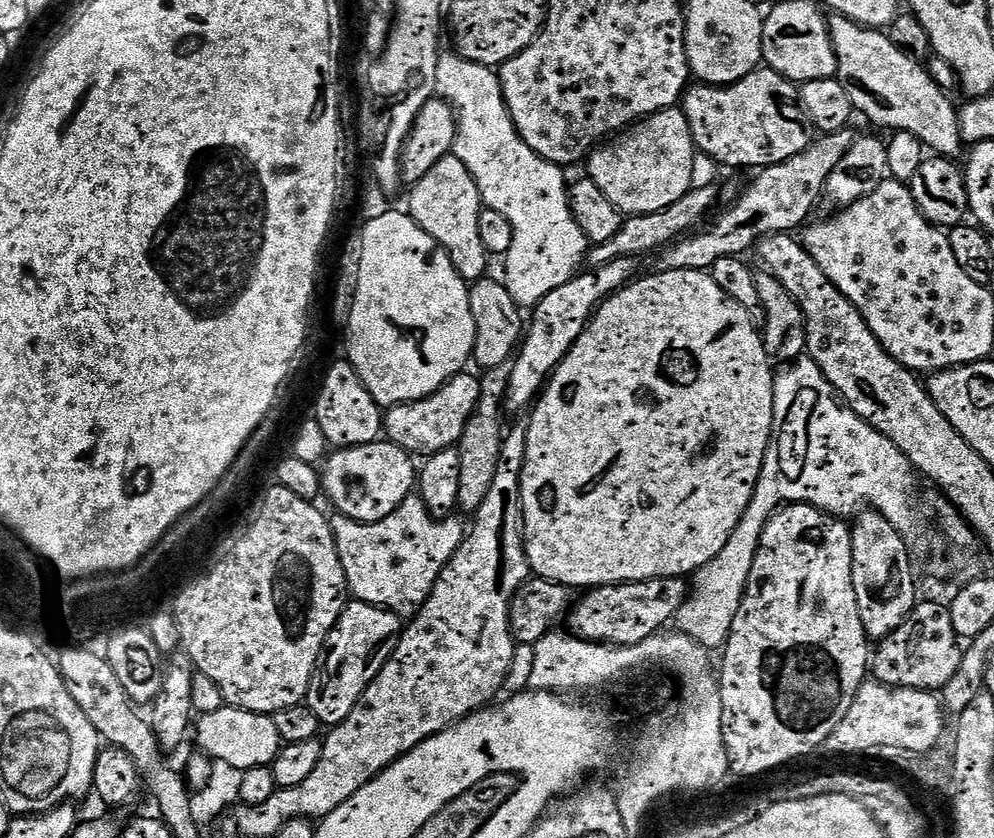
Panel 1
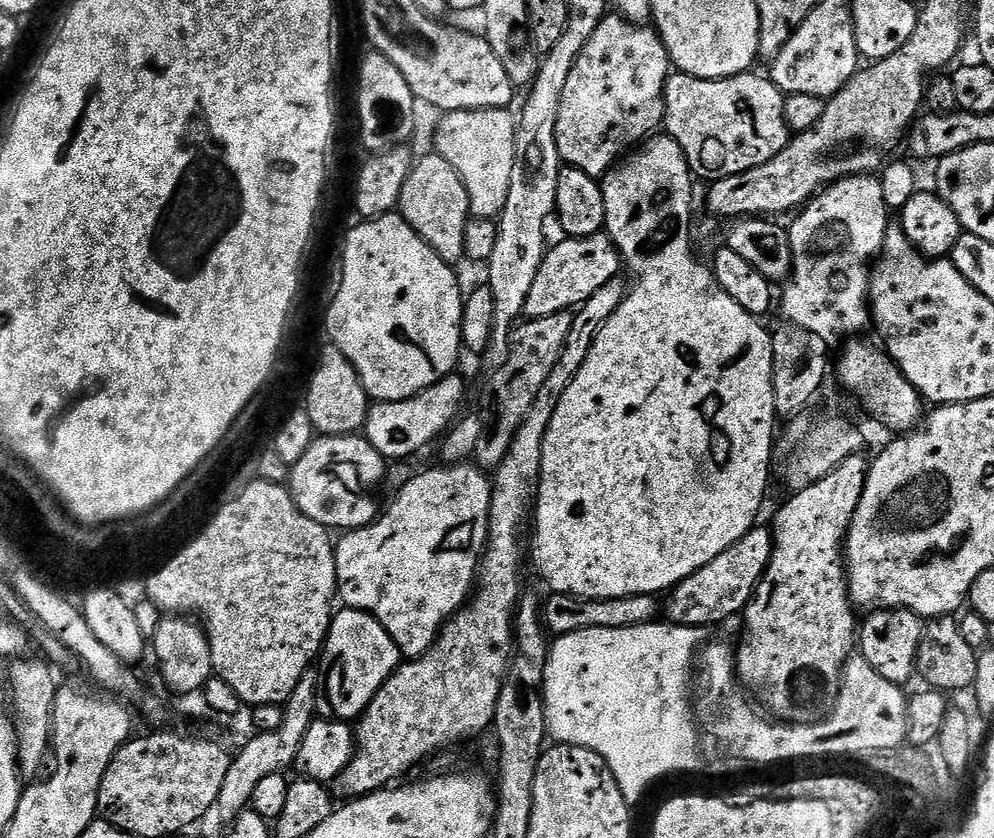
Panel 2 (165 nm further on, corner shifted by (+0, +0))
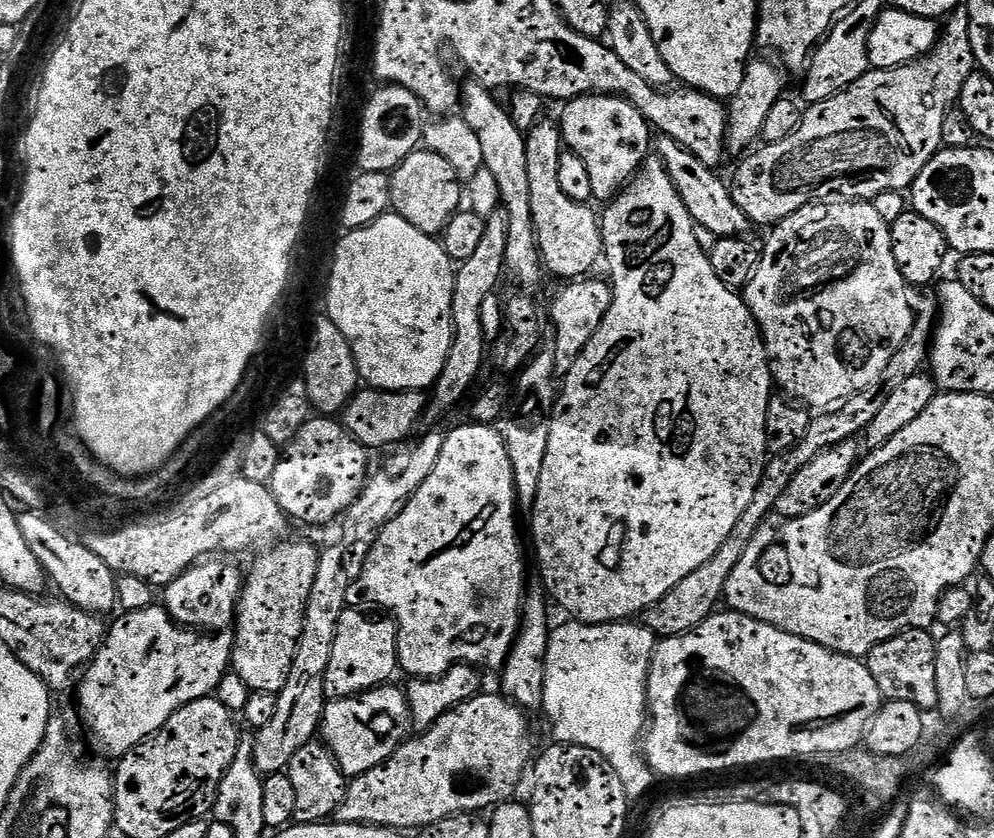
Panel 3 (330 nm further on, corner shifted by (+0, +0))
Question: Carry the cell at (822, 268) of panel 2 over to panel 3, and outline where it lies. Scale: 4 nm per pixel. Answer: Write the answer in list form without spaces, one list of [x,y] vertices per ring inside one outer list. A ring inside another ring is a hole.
[[[844,200],[843,202],[817,202],[802,206],[802,210],[780,221],[771,229],[771,232],[772,237],[766,242],[763,241],[760,261],[750,282],[742,290],[742,295],[748,304],[748,309],[752,311],[757,326],[760,327],[760,335],[764,337],[764,348],[768,352],[768,359],[772,366],[775,387],[779,391],[781,388],[784,391],[781,393],[785,397],[796,402],[803,402],[812,410],[828,410],[833,406],[843,405],[844,401],[849,400],[851,396],[856,396],[865,388],[869,388],[878,378],[878,374],[886,370],[890,358],[896,353],[898,346],[907,338],[912,328],[914,304],[913,301],[908,301],[909,285],[904,283],[902,274],[898,270],[898,262],[894,262],[891,227],[883,220],[882,215],[878,214],[872,202]]]

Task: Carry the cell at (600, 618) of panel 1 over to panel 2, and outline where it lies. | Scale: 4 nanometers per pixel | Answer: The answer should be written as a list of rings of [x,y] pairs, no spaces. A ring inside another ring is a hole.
[[[767,527],[751,528],[745,536],[738,538],[734,546],[722,550],[702,570],[694,570],[667,593],[666,616],[673,624],[685,624],[688,628],[707,630],[711,624],[720,624],[731,616],[739,617],[756,593],[758,582],[772,557],[772,533]]]

